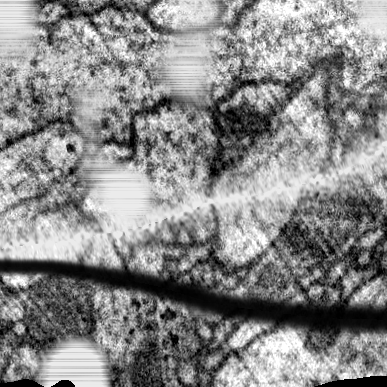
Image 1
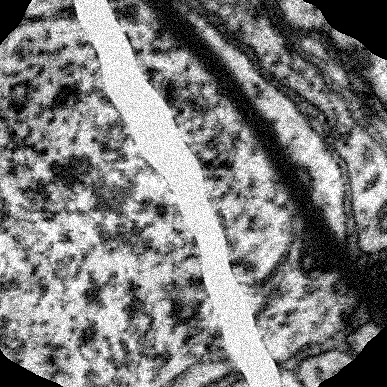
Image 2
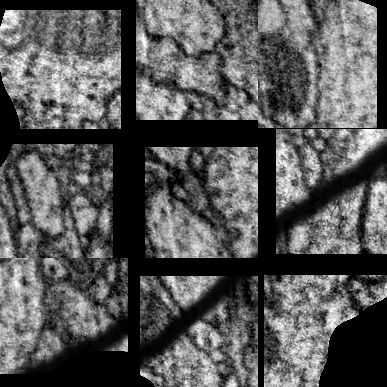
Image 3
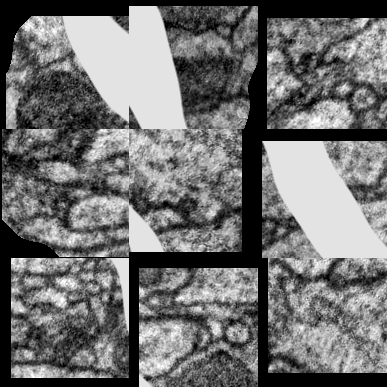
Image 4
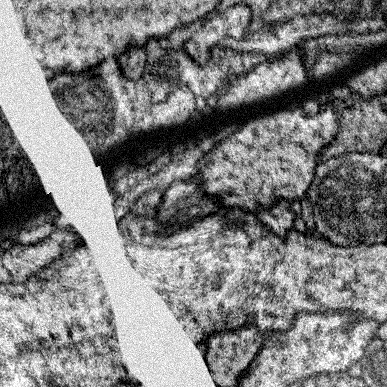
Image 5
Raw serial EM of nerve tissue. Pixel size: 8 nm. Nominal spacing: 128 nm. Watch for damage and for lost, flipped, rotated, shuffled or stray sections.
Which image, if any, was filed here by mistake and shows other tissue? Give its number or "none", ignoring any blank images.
2

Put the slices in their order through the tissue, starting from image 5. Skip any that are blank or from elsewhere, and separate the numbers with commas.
5, 4, 3, 1

